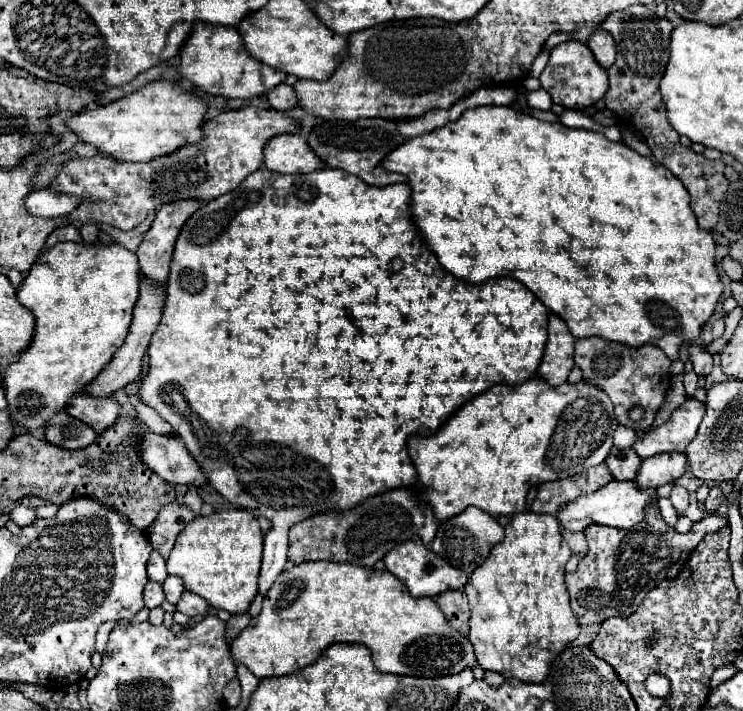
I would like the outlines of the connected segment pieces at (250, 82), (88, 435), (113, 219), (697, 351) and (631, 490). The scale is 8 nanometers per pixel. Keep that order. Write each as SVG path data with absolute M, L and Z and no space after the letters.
M197 22L193 26L193 34L187 38L181 48L181 66L179 72L183 78L191 80L197 88L205 90L213 96L223 98L253 98L263 96L281 82L285 82L287 74L279 72L271 66L261 64L243 46L241 34L233 26L213 26L205 22Z
M65 412L53 414L45 426L45 440L49 444L69 448L69 450L85 448L85 446L93 444L95 438L97 438L97 434L87 424L67 416Z
M247 106L241 110L223 112L205 122L205 138L199 144L181 148L171 156L155 158L149 164L119 162L103 154L91 158L73 158L59 170L59 176L51 188L81 196L85 200L75 212L69 214L71 224L81 226L85 222L103 222L121 230L131 230L161 204L183 198L201 198L209 202L231 192L251 172L261 168L265 144L271 138L289 132L299 132L299 120L273 108Z
M691 346L689 348L689 360L693 362L693 370L697 376L709 376L713 370L713 358L707 350L701 346Z
M611 480L603 488L589 492L589 494L581 494L573 502L563 504L563 508L559 508L559 512L555 516L563 528L571 531L584 531L587 526L592 524L611 526L611 528L631 528L643 520L643 516L645 516L643 508L653 498L657 498L655 490L639 490L637 484L631 480L629 482Z

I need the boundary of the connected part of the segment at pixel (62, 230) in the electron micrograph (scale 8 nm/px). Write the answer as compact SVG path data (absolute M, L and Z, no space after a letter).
M67 224L67 226L59 226L55 232L49 234L49 238L47 238L47 246L51 248L51 246L55 246L57 242L63 242L63 240L73 240L73 242L79 240L79 242L81 242L81 236L79 236L79 234L75 236L73 230L75 230L75 228L73 228L71 224Z

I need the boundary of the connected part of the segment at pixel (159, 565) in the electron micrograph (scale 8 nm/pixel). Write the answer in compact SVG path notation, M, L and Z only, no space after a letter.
M151 552L149 560L147 560L147 574L149 574L149 580L153 582L163 582L167 578L167 570L165 570L165 560L159 552Z

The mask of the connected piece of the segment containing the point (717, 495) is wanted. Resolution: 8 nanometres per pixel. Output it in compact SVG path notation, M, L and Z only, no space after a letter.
M711 488L711 494L709 494L709 498L705 500L705 512L715 512L715 510L721 506L723 500L725 500L723 492L721 492L719 488Z

